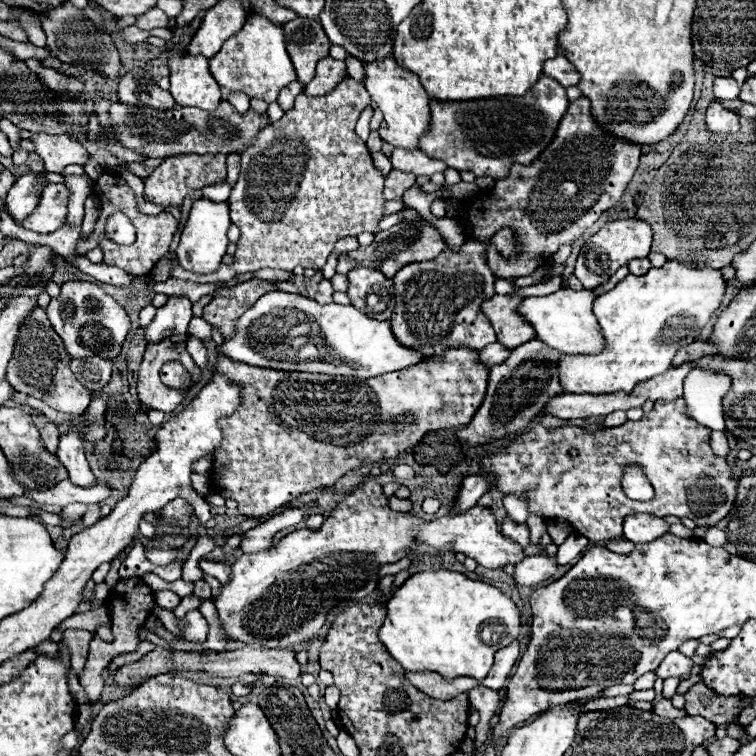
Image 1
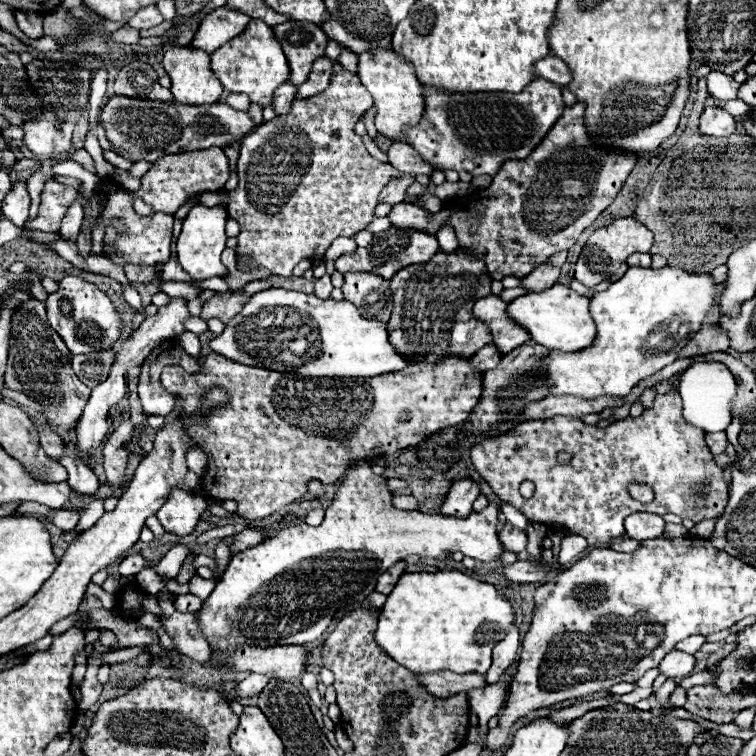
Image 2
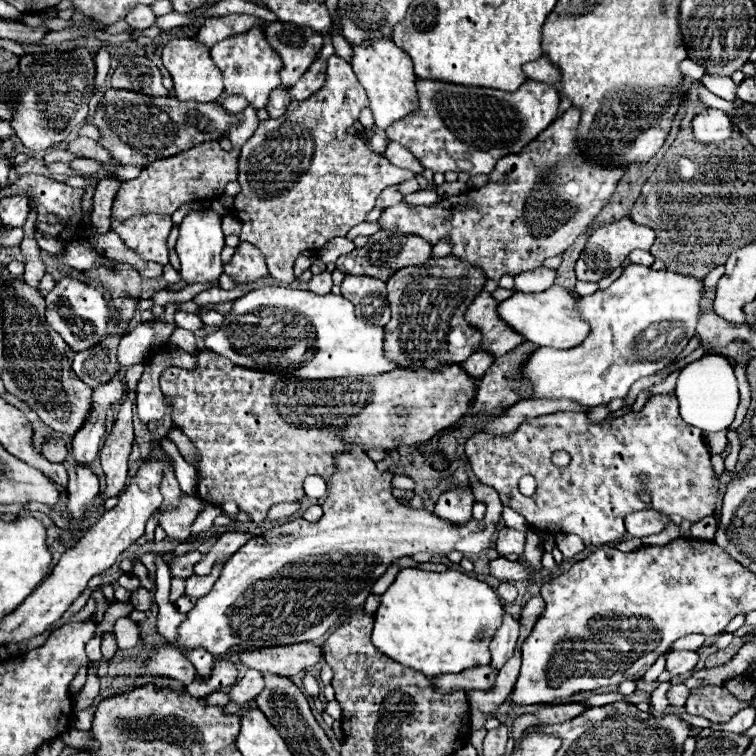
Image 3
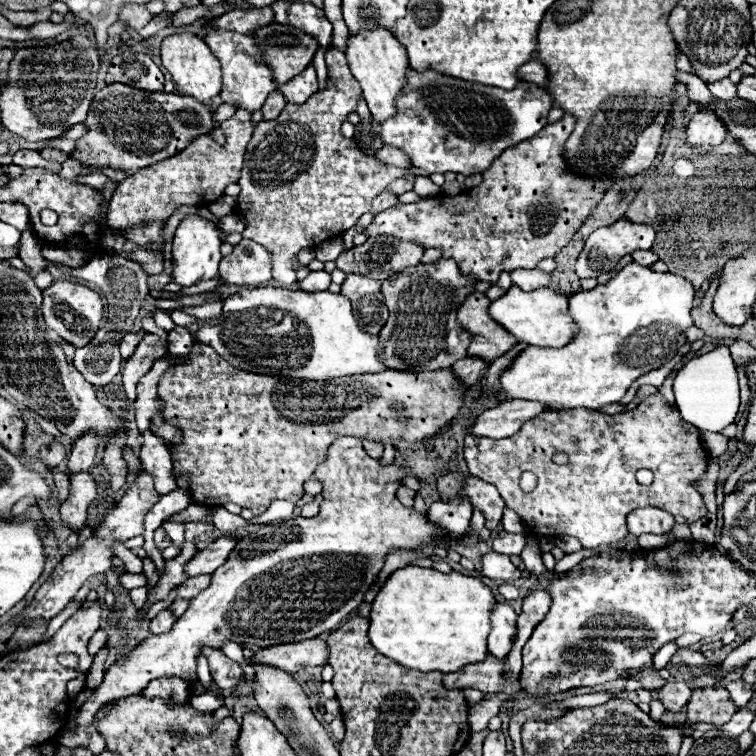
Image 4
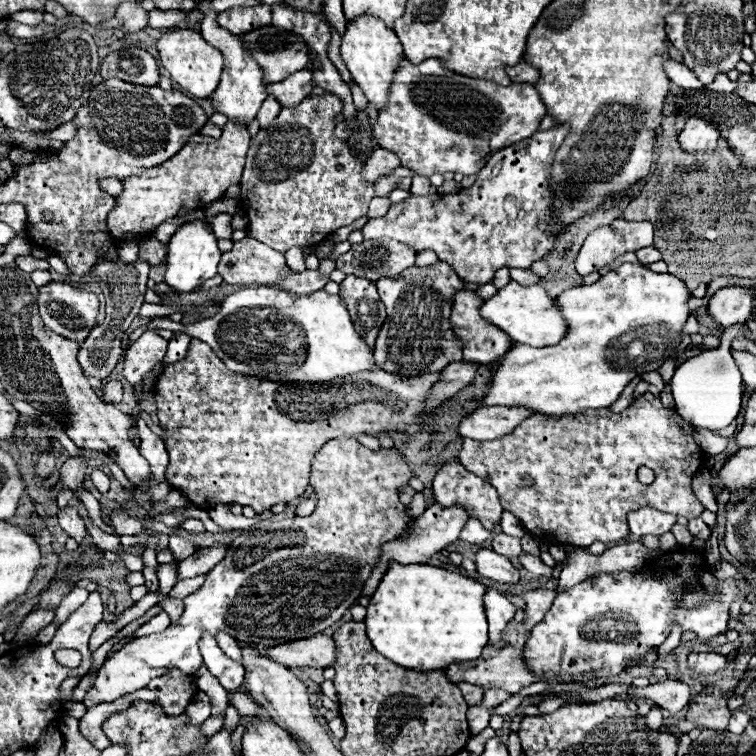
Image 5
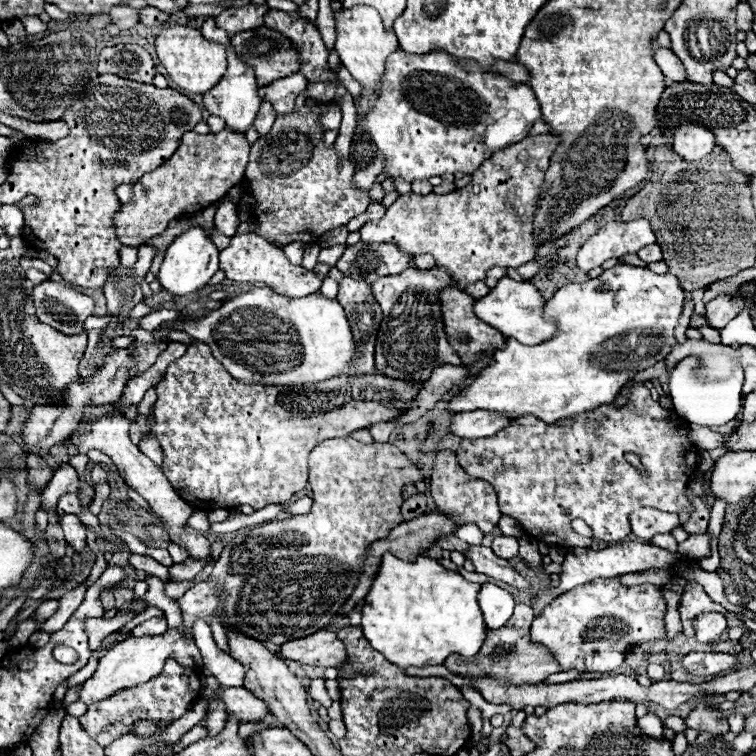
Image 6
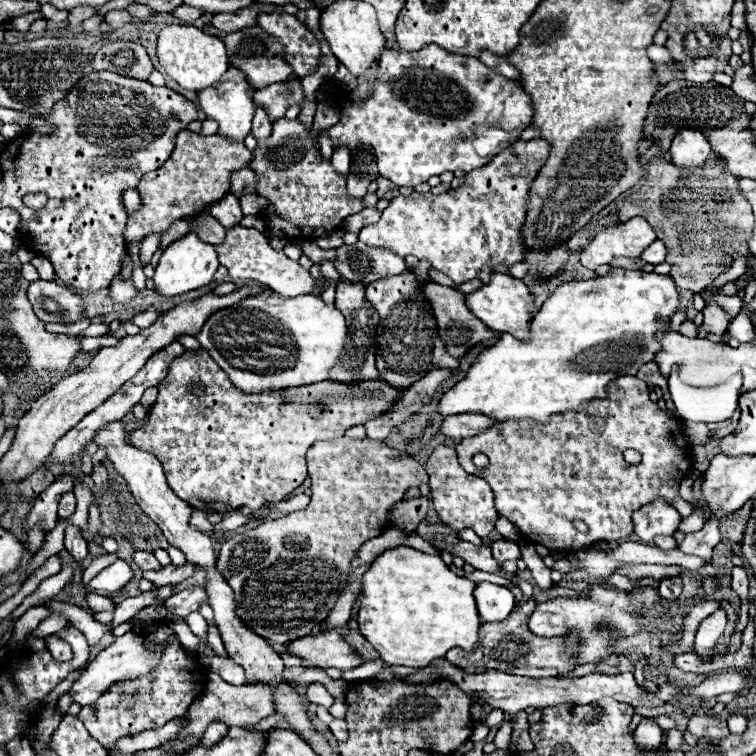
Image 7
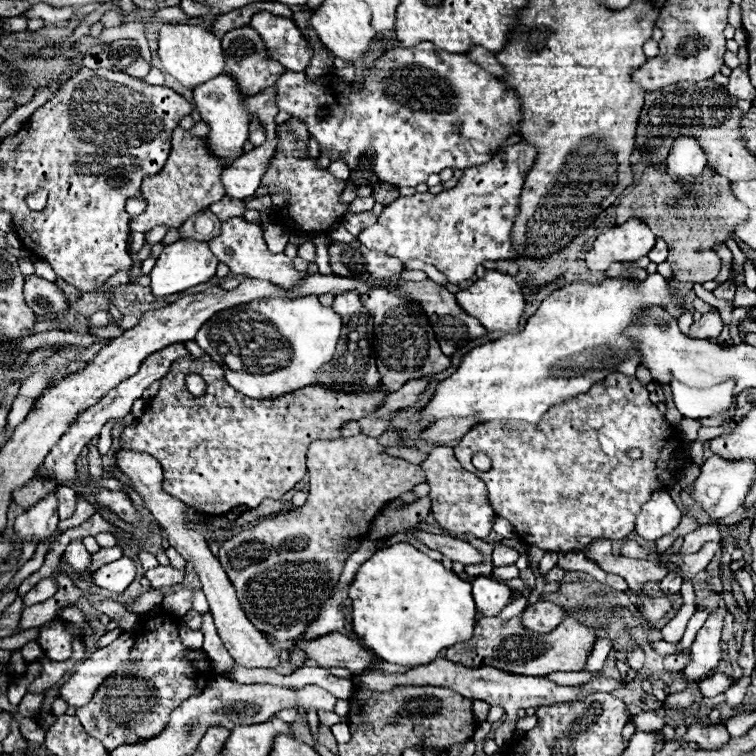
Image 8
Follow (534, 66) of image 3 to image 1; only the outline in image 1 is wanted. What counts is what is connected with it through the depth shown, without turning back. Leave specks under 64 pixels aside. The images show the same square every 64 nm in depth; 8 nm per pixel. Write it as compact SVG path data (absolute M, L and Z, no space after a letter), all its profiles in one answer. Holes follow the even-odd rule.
M556 56L554 60L548 60L544 62L544 70L542 70L546 76L558 80L562 86L576 86L578 80L580 80L580 74L576 72L576 68L564 58L564 56Z

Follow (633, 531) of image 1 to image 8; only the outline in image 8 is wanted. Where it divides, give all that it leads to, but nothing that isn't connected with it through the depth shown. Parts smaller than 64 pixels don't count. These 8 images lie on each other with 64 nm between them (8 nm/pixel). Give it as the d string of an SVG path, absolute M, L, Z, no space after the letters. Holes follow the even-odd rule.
M656 492L642 506L636 518L636 534L644 540L658 540L680 524L682 512L676 508L668 492Z

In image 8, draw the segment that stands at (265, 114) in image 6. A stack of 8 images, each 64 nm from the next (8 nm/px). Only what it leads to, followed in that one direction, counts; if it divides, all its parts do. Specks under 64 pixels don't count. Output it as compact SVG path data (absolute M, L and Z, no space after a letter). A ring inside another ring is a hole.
M256 118L256 120L250 124L250 136L248 136L248 140L250 140L254 146L260 146L260 144L264 142L264 138L266 138L266 130L262 128L260 120Z

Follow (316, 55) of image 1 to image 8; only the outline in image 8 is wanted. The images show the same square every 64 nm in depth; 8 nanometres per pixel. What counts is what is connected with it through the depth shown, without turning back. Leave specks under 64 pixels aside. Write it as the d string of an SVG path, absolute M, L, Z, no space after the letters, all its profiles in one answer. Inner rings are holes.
M250 26L226 32L222 36L222 48L224 48L224 62L226 62L224 74L230 74L232 78L236 78L244 96L252 96L268 86L274 86L276 78L284 74L284 66L278 60L268 56L264 40L256 34L256 30L250 30Z

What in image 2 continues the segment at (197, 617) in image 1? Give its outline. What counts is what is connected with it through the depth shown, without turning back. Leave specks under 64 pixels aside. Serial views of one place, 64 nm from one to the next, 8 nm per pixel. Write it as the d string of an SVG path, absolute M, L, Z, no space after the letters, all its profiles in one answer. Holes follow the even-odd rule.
M160 598L160 606L164 610L162 624L170 638L178 644L176 650L200 664L206 664L212 656L212 650L208 648L208 642L204 642L204 634L196 630L196 614L176 612L172 602L166 598Z

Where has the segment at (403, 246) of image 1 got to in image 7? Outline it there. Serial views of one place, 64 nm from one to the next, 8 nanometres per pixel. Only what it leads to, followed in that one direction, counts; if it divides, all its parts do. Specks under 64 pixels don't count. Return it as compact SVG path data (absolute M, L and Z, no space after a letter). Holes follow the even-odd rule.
M356 242L352 246L340 246L338 256L334 260L336 270L342 278L352 282L376 282L380 278L396 276L408 270L404 258L392 254L392 250L366 246L364 242Z

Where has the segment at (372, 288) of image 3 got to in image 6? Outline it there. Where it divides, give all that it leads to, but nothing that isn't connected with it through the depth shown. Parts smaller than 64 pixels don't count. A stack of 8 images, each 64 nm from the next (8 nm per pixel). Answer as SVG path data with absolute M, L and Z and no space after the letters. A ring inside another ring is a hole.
M346 276L344 280L340 280L338 302L346 310L350 328L358 344L356 348L362 352L362 358L354 364L356 368L350 372L374 372L374 340L382 322L382 310L372 294L372 286L364 280L354 280Z

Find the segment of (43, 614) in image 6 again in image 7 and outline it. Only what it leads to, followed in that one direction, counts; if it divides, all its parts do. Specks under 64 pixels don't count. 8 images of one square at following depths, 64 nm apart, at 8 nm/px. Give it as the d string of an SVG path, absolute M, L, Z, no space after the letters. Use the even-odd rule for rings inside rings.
M48 600L44 606L48 606L50 612L66 612L68 620L72 620L72 624L88 638L90 646L98 644L100 638L112 630L110 624L100 624L92 614L88 614L86 610L80 610L80 606L70 606L58 600Z

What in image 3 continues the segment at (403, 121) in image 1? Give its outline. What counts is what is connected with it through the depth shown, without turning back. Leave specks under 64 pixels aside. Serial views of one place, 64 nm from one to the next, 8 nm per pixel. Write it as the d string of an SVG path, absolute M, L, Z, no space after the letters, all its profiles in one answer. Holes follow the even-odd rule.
M380 38L374 40L370 46L364 44L354 46L352 68L360 84L368 92L370 108L374 112L374 120L380 130L386 130L392 122L398 122L400 118L406 118L412 110L416 110L416 76L412 60L392 40Z

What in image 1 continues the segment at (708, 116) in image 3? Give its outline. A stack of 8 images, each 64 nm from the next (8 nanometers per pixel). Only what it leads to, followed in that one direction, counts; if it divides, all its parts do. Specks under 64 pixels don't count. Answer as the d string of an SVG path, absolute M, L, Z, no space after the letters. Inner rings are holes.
M712 102L710 108L706 110L706 126L710 132L734 134L740 130L740 116L724 108L720 102Z

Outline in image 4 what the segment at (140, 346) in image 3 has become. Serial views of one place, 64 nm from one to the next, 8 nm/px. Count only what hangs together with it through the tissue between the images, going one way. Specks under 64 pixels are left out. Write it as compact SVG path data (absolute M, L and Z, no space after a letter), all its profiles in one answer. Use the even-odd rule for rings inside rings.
M128 332L122 338L122 342L120 342L120 354L122 354L122 360L124 362L134 354L134 350L142 342L142 338L144 338L144 334L138 334L138 332Z

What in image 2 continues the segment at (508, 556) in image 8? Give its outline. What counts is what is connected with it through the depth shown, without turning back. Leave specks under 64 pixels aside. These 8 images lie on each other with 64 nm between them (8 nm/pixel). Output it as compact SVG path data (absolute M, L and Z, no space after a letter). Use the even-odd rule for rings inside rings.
M504 524L504 528L500 530L500 542L504 544L504 548L508 552L522 552L526 550L526 544L528 544L528 538L526 538L526 532L520 530L520 528L514 528L512 524Z

